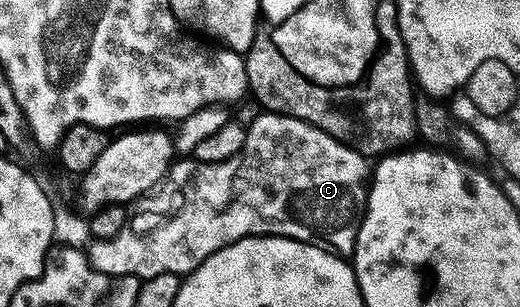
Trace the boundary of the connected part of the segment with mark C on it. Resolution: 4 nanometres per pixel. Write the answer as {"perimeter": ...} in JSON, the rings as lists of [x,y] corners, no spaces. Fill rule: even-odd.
{"perimeter":[[[265,112],[254,120],[252,126],[247,127],[248,135],[246,144],[238,156],[230,156],[230,160],[218,164],[206,164],[195,160],[176,160],[169,166],[167,175],[163,182],[147,195],[146,200],[135,203],[131,211],[128,223],[118,232],[118,236],[93,241],[92,247],[87,247],[86,253],[89,262],[98,272],[106,272],[114,276],[134,276],[141,280],[150,276],[162,276],[163,274],[178,274],[187,276],[197,270],[210,255],[234,244],[243,238],[254,238],[257,236],[279,236],[282,238],[293,238],[299,242],[310,242],[314,246],[322,246],[341,256],[351,256],[356,251],[356,237],[360,228],[360,220],[364,216],[364,208],[368,205],[368,188],[370,178],[370,162],[365,155],[352,149],[346,142],[339,142],[334,136],[330,136],[325,130],[311,126],[297,118],[291,118],[285,114],[270,114]]]}

